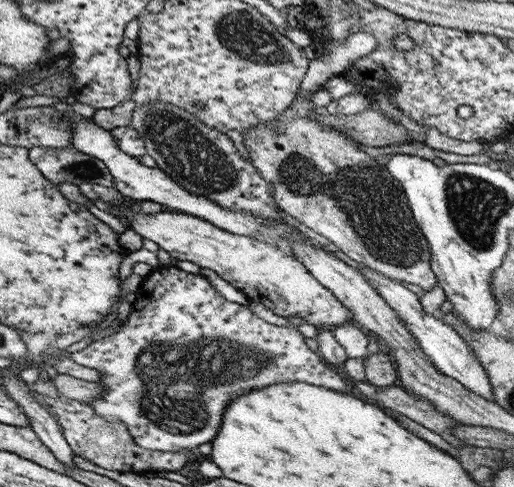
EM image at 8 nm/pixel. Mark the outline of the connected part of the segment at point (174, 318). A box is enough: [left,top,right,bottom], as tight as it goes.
[70,265,354,451]

